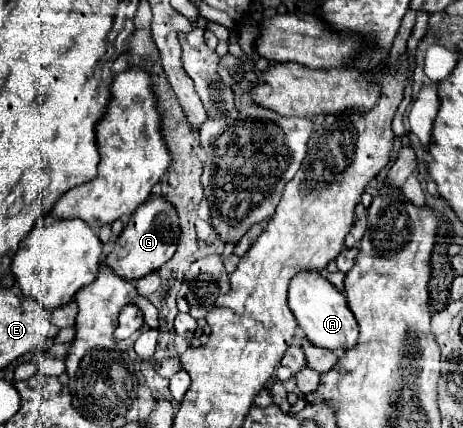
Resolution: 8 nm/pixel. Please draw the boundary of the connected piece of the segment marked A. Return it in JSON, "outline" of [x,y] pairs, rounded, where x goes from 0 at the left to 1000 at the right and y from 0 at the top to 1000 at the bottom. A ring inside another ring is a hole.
{"outline":[[[646,633],[624,666],[624,722],[633,727],[646,764],[659,773],[659,787],[685,811],[702,815],[741,815],[749,820],[771,801],[775,764],[749,713],[749,699],[737,680],[724,675],[693,638],[685,633]]]}

